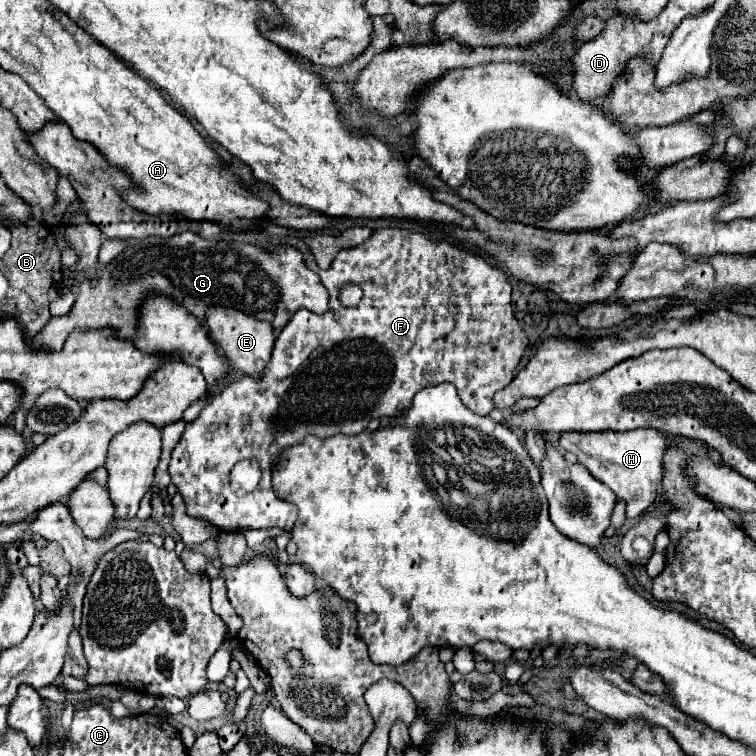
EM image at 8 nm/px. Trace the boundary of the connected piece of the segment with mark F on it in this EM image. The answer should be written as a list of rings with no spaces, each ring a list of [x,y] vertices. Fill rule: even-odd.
[[[380,227],[374,229],[370,239],[364,243],[340,249],[328,271],[322,271],[316,261],[306,263],[320,275],[322,285],[330,293],[328,313],[316,315],[306,309],[294,313],[276,337],[268,371],[258,379],[244,375],[242,379],[226,385],[220,395],[214,395],[206,403],[198,419],[186,425],[178,445],[172,451],[168,471],[172,483],[186,501],[188,515],[206,519],[222,531],[242,527],[292,529],[296,521],[296,507],[278,499],[272,491],[272,463],[276,455],[280,455],[280,449],[300,443],[306,435],[322,439],[338,433],[356,435],[364,431],[376,415],[402,415],[412,405],[416,391],[440,383],[452,383],[458,397],[470,411],[476,415],[488,415],[494,409],[494,393],[504,389],[514,379],[514,371],[524,349],[528,347],[528,337],[514,315],[510,299],[512,287],[506,271],[498,265],[490,265],[488,259],[476,251],[452,245],[446,239],[436,239],[428,231]],[[348,279],[360,279],[360,287],[364,291],[356,307],[344,307],[338,299],[338,287]],[[242,459],[256,459],[262,469],[262,479],[258,491],[234,495],[230,487],[230,471]]]

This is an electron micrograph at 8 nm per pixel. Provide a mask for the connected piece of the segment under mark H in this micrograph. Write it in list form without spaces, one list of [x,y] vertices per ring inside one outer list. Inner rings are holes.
[[[632,429],[632,431],[566,431],[560,435],[564,451],[572,451],[578,463],[616,495],[616,503],[626,503],[626,517],[632,521],[644,513],[656,495],[656,487],[664,475],[664,455],[668,451],[668,437],[656,429]]]

